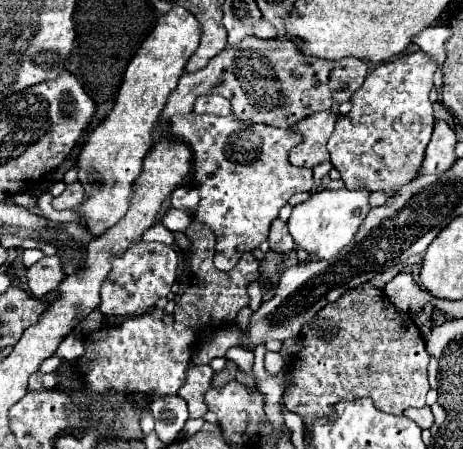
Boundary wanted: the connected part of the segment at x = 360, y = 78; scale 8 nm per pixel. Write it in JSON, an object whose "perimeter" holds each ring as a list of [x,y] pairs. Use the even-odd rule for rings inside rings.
{"perimeter":[[[248,36],[238,46],[222,50],[204,68],[186,72],[180,78],[178,88],[170,94],[170,100],[160,114],[160,122],[156,124],[152,138],[156,144],[164,136],[172,116],[192,112],[196,98],[202,94],[220,94],[228,98],[232,114],[242,122],[290,128],[314,112],[332,110],[334,104],[348,102],[364,84],[366,74],[368,66],[358,58],[328,62],[302,54],[290,40],[262,40]]]}

